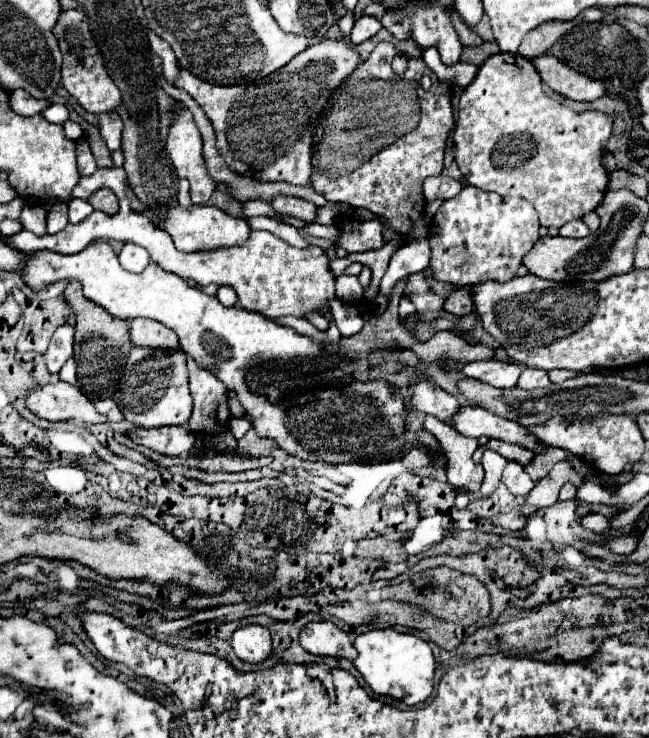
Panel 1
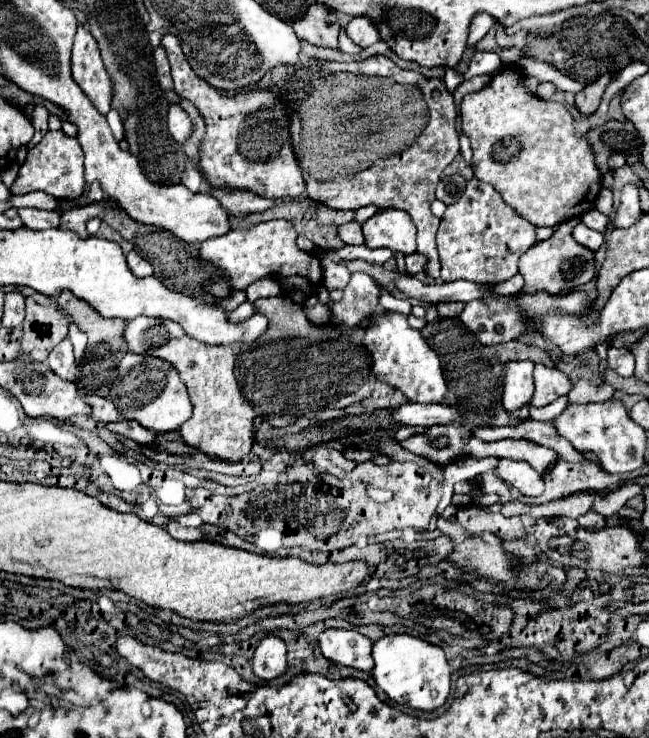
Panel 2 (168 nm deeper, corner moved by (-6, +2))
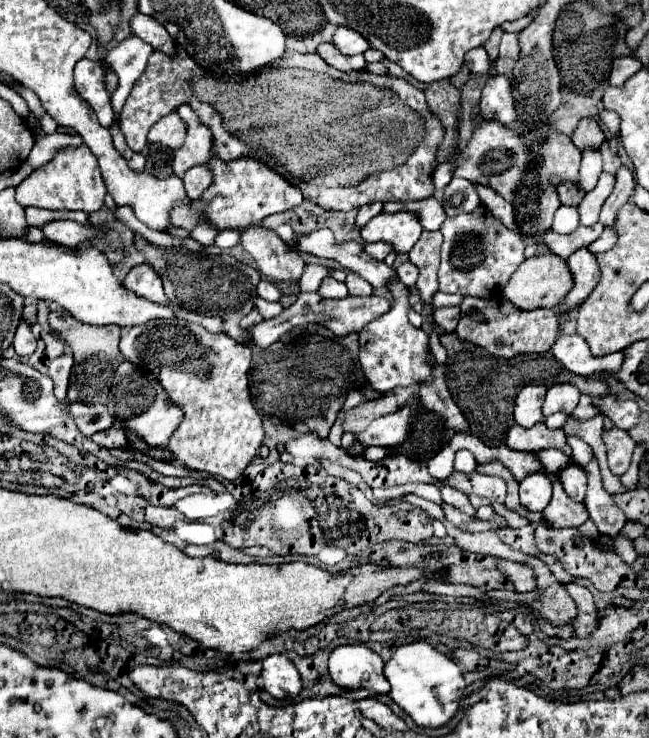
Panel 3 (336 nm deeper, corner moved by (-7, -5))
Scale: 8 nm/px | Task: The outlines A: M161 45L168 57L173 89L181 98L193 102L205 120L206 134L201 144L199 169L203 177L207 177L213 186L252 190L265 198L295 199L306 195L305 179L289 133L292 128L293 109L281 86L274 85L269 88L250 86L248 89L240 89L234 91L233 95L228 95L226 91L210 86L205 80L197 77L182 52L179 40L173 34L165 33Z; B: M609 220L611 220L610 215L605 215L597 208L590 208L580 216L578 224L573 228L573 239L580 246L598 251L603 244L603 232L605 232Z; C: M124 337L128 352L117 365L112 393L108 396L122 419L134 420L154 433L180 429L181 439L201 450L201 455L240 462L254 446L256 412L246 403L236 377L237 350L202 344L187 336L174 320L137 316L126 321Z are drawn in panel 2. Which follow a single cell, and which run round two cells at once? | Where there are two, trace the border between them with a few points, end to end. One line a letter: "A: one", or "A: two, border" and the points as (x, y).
A: one
B: two, border (579, 220), (588, 227), (602, 233)
C: two, border (128, 351), (161, 357), (175, 368), (186, 387), (192, 405), (191, 414), (180, 428)

